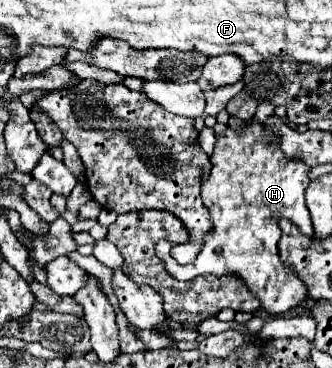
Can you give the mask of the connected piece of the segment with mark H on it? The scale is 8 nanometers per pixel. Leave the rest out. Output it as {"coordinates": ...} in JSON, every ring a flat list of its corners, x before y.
{"coordinates":[[247,122,247,130,243,134,227,128,217,138,215,152,211,156,211,164,213,164,213,168,211,168,209,176,205,176,205,184,201,188,201,198,203,198,203,202,211,214,211,222,213,222,213,234,209,234,211,238,205,240,196,260,187,266,179,266,171,258,172,245,169,241,165,241,167,239,161,239,155,244,155,254,159,256,159,260,163,260,167,274,177,280,191,280,197,274,215,276,233,274,233,276,241,278,247,284,249,292,261,300,261,308,269,316,281,316,281,314,291,312,293,308,297,308,301,304,301,300,305,300,305,286,279,260,279,250,277,250,277,242,281,236,279,220,285,218,285,220,293,222,305,236,313,238,311,214,305,204,305,190,309,186,309,178,307,178,309,166,295,164,293,160,285,160,283,152,275,146,275,136,271,136,271,132,265,132,263,126,257,122]]}

